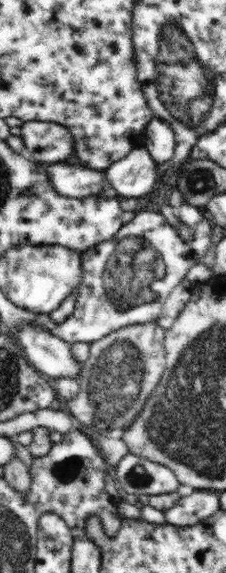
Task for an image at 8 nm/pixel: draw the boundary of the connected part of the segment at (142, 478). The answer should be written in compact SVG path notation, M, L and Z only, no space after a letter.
M132 453L119 460L115 472L121 487L137 496L173 493L180 485L171 469Z

